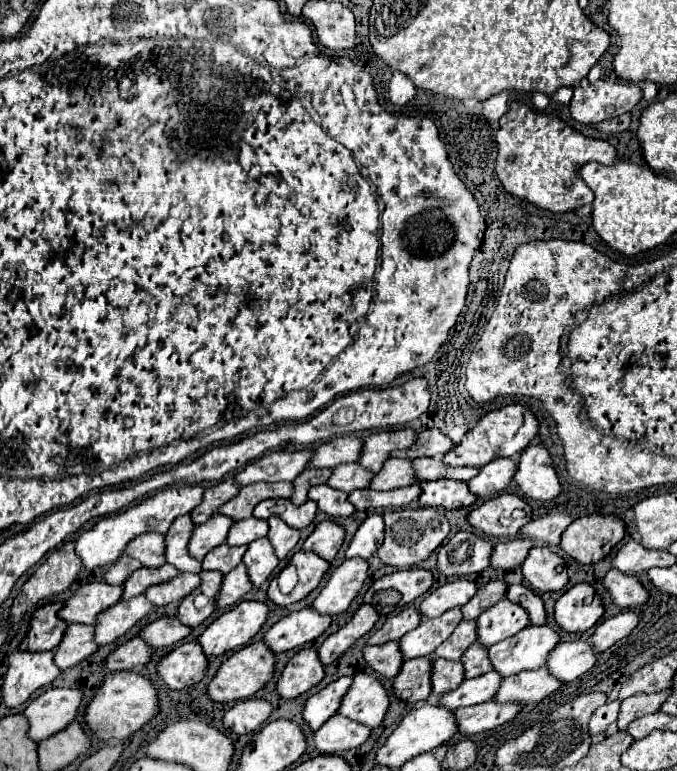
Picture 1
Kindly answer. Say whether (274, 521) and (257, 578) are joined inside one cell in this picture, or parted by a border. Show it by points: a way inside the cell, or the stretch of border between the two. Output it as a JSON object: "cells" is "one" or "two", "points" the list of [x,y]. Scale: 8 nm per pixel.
{"cells":"two","points":[[266,537],[269,538],[269,540],[271,541],[271,544],[275,549],[275,554],[280,558],[280,560]]}

